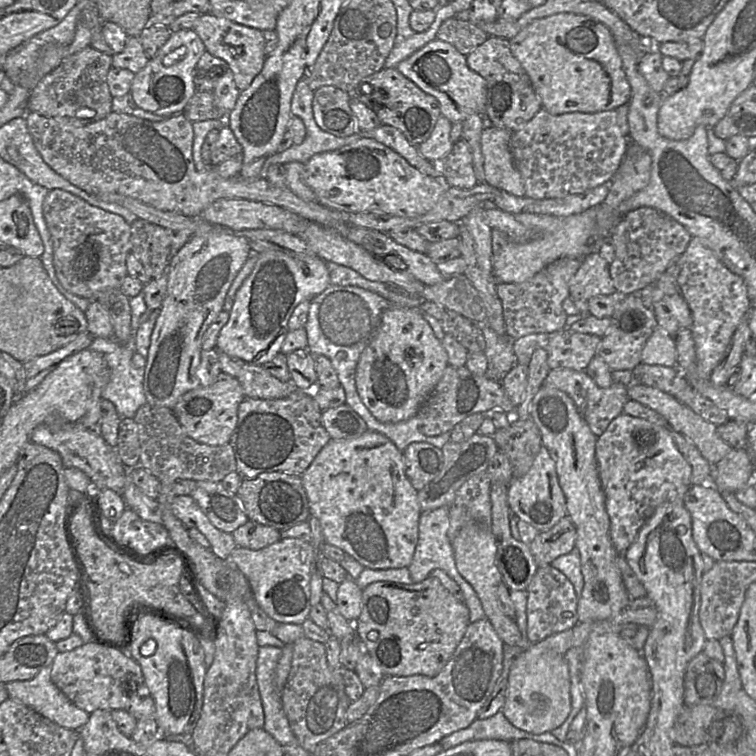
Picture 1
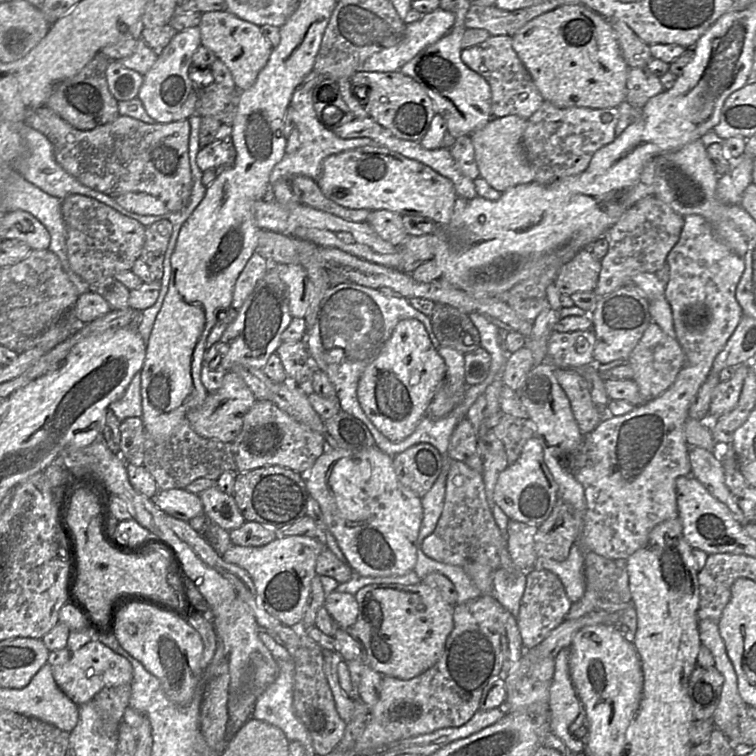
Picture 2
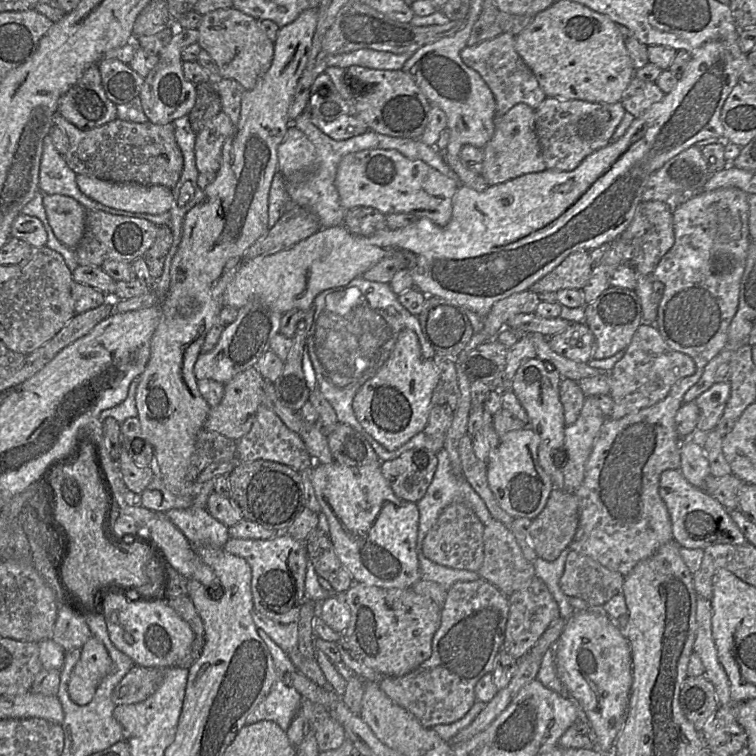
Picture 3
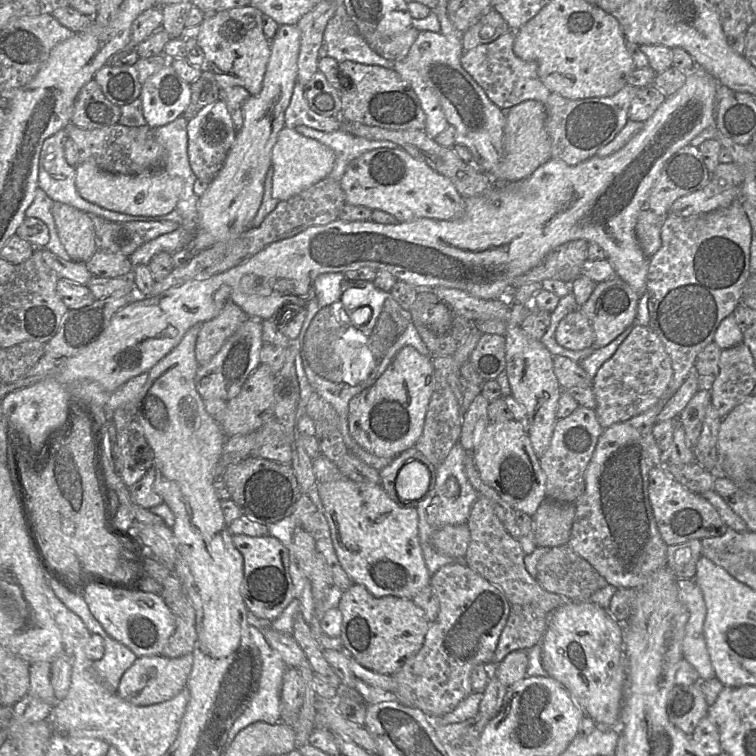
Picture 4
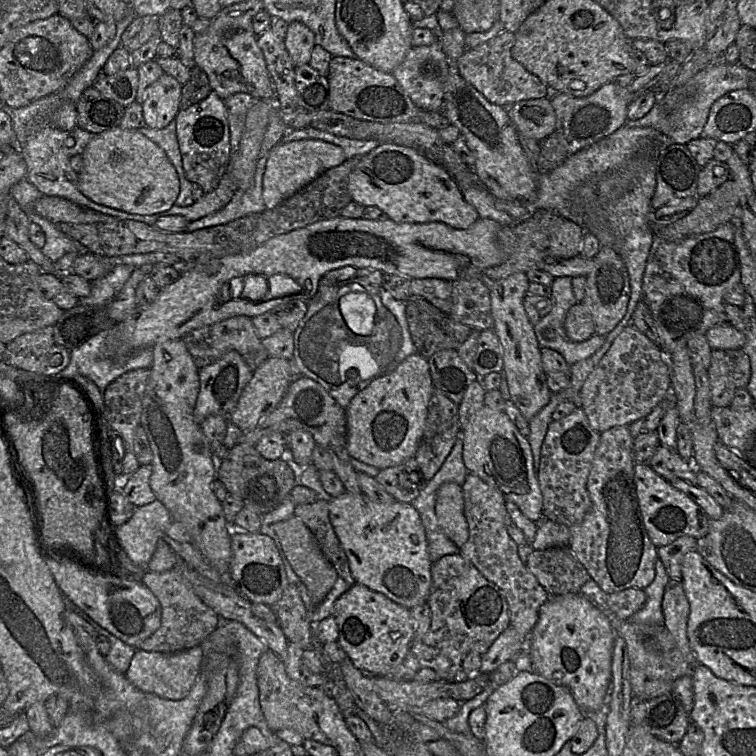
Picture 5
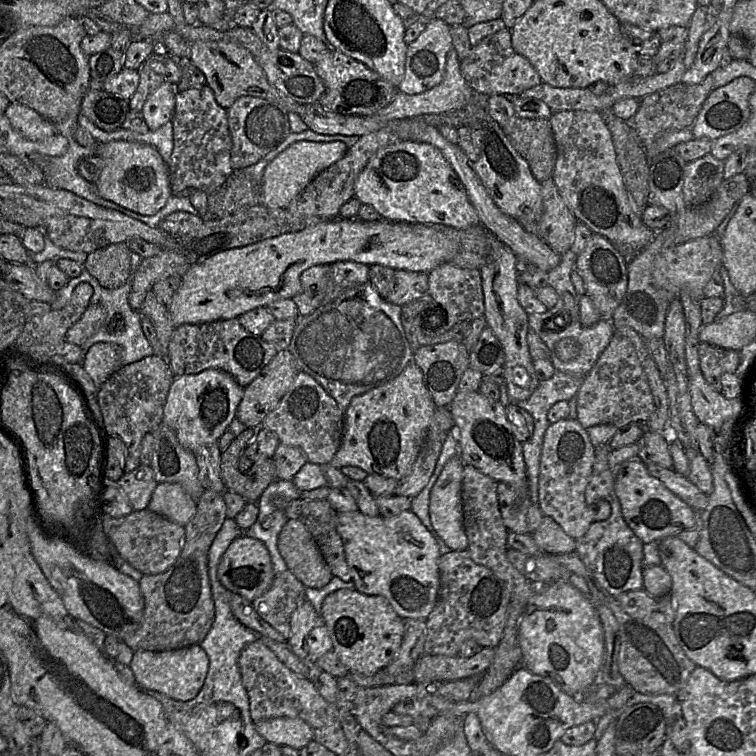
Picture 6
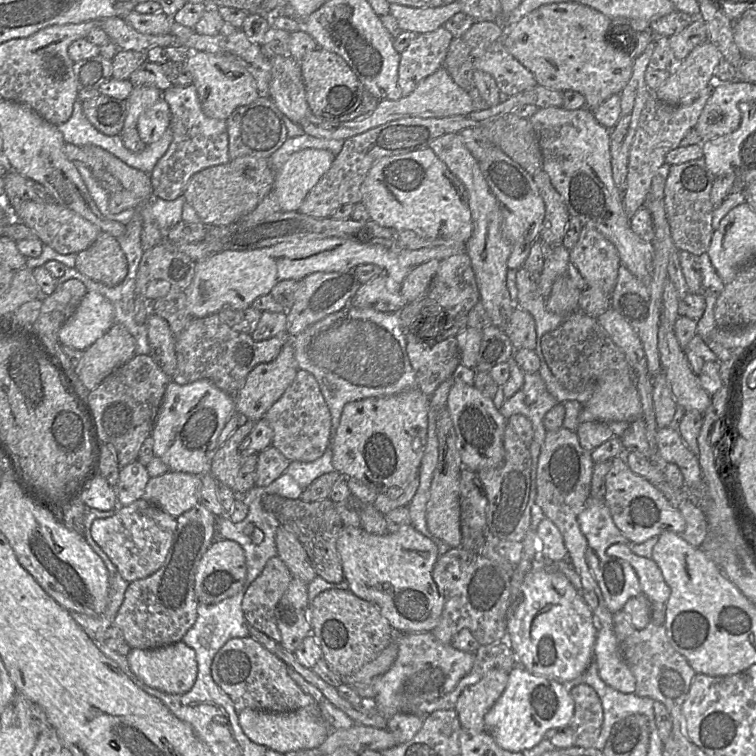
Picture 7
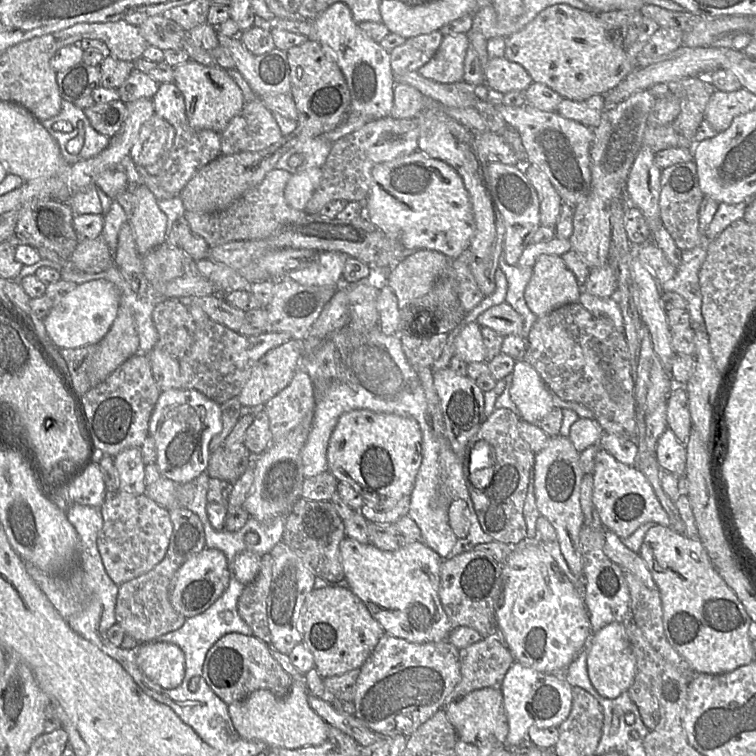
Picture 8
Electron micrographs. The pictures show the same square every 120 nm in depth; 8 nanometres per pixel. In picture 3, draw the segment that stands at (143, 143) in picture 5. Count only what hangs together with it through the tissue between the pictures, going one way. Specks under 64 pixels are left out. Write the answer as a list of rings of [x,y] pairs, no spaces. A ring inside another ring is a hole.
[[[78,174],[76,182],[89,198],[119,210],[159,215],[168,212],[173,202],[172,189],[162,185],[116,183],[84,174]]]

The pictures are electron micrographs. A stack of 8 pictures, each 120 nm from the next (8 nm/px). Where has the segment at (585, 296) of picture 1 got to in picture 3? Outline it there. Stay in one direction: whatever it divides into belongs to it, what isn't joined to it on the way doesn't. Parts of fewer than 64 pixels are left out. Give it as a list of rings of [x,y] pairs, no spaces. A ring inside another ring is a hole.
[[[588,251],[574,252],[530,289],[536,293],[557,292],[562,289],[582,290],[591,276],[592,269]]]

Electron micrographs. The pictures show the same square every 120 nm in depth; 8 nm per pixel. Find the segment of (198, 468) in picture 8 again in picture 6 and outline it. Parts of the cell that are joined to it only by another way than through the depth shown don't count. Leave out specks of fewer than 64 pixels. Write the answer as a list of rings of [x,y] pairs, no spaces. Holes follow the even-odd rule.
[[[207,369],[198,374],[175,377],[164,406],[162,423],[177,436],[179,443],[195,453],[200,447],[218,441],[236,418],[244,388],[229,373]]]

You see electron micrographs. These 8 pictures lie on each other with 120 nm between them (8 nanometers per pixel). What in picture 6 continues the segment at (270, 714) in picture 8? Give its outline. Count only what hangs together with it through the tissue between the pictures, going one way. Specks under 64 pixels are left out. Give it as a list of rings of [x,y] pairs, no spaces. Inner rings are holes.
[[[271,718],[255,723],[257,732],[267,742],[302,749],[314,740],[311,726],[300,718]]]

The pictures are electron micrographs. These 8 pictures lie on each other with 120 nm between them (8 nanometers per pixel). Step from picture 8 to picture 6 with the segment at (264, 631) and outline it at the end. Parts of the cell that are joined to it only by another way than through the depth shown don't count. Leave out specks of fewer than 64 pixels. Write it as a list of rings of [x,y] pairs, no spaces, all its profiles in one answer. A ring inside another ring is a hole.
[[[288,569],[276,574],[271,587],[252,601],[260,617],[275,628],[283,638],[290,638],[292,613],[304,602],[305,586]]]

